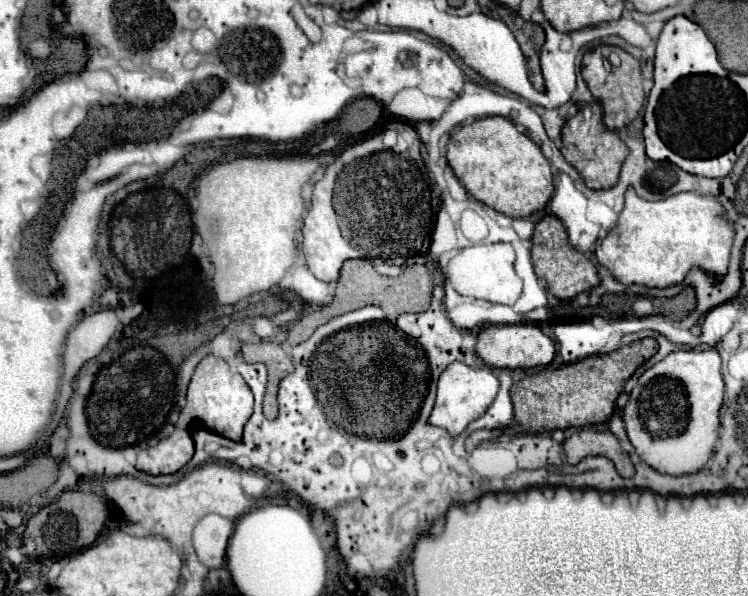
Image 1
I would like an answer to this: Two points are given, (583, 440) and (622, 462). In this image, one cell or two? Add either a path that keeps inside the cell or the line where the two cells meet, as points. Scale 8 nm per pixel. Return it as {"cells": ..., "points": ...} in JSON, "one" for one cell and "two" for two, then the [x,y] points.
{"cells":"one","points":[[604,441]]}

